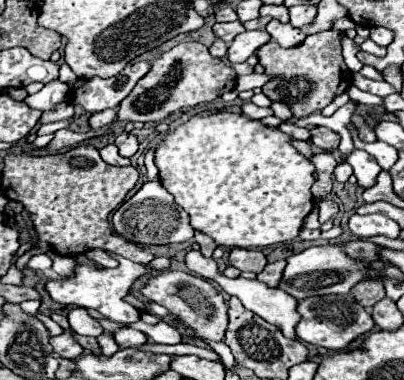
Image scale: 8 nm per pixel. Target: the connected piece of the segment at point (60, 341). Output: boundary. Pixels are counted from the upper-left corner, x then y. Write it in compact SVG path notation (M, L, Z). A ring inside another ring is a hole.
M52 314L52 320L56 320L62 328L64 328L64 334L62 336L54 336L50 340L50 344L54 344L54 352L62 358L70 358L70 360L76 360L84 348L76 342L74 338L74 332L70 330L70 324L68 324L68 318L62 316L62 314Z

